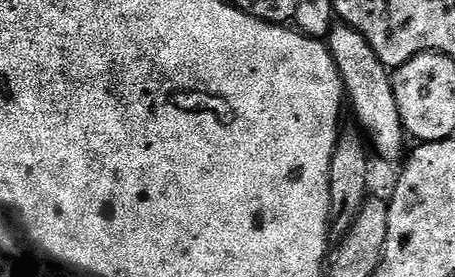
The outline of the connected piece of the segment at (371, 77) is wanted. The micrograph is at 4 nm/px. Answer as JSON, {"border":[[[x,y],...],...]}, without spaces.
{"border":[[[334,25],[330,28],[329,35],[324,40],[330,48],[330,55],[334,58],[336,69],[342,78],[345,98],[354,106],[354,111],[358,114],[357,122],[372,148],[373,154],[382,159],[401,160],[407,154],[408,136],[406,130],[402,128],[400,113],[396,109],[396,97],[392,93],[391,68],[376,57],[372,45],[356,33],[356,29],[345,25]]]}

